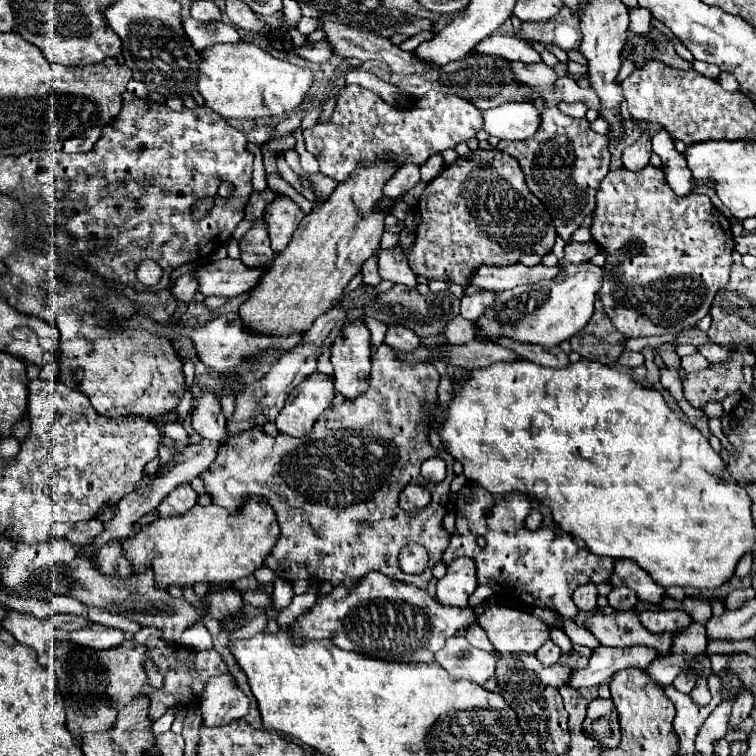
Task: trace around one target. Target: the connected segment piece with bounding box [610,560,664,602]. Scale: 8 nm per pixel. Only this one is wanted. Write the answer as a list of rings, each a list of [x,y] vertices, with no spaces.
[[[616,560],[614,576],[622,576],[622,578],[610,578],[612,586],[632,588],[646,602],[660,602],[664,596],[664,588],[660,584],[656,584],[648,576],[648,572],[644,572],[632,560]]]

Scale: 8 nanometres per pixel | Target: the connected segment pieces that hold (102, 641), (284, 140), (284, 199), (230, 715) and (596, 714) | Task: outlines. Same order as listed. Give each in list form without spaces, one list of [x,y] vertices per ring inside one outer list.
[[[94,624],[92,628],[86,628],[86,630],[80,630],[80,632],[70,632],[70,634],[60,632],[60,636],[56,636],[56,640],[70,640],[70,642],[76,642],[80,646],[94,648],[94,650],[116,648],[126,638],[128,638],[128,634],[124,630],[108,628],[108,626],[102,626],[102,624]]]
[[[292,134],[280,136],[280,138],[272,138],[272,140],[262,144],[262,160],[264,160],[264,168],[266,168],[268,174],[278,172],[278,160],[282,158],[282,154],[286,150],[292,150],[294,144],[296,144],[296,140],[294,140]]]
[[[280,196],[266,208],[266,222],[272,240],[272,250],[282,252],[292,240],[294,230],[298,228],[298,204],[288,196]]]
[[[230,674],[216,676],[216,680],[208,680],[208,688],[204,690],[202,700],[202,718],[204,726],[226,726],[248,714],[248,698],[240,688],[236,688],[236,680]]]
[[[594,698],[586,712],[584,734],[594,738],[602,748],[616,748],[620,744],[618,712],[612,700]]]

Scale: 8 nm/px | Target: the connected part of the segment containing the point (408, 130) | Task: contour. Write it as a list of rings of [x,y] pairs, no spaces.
[[[348,84],[338,94],[332,120],[304,130],[304,142],[306,150],[318,158],[320,172],[336,182],[342,182],[350,176],[358,162],[374,162],[376,158],[390,156],[400,164],[424,164],[432,154],[440,154],[468,142],[482,130],[482,126],[482,110],[454,94],[430,90],[424,96],[424,104],[420,102],[410,110],[398,110],[386,104],[376,92]]]

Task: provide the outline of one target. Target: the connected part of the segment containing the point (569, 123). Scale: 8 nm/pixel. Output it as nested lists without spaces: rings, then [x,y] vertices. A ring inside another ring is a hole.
[[[544,108],[540,132],[536,132],[532,140],[500,140],[496,148],[520,162],[528,188],[544,202],[548,212],[552,212],[558,236],[570,244],[574,230],[594,212],[596,190],[610,170],[608,136],[594,132],[586,118],[572,118],[562,114],[558,108]]]

